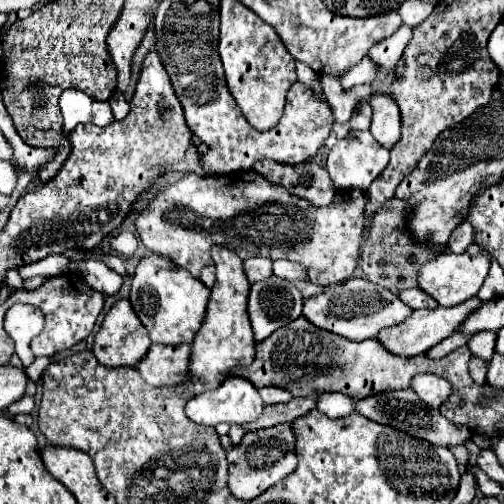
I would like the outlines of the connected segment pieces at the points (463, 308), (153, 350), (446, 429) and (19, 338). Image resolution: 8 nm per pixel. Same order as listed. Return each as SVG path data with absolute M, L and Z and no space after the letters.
M474 296L472 300L466 300L464 304L456 304L452 308L446 308L446 306L436 306L434 310L416 310L412 312L412 316L408 320L404 320L404 324L398 324L396 328L386 328L384 332L380 332L378 340L392 352L392 354L398 354L398 356L416 356L416 354L422 354L422 352L428 352L432 346L440 344L444 338L452 336L460 326L462 322L472 314L476 312L484 302Z
M152 344L146 356L134 366L150 386L174 386L186 382L190 344L168 346Z
M406 388L406 390L400 390L400 392L382 392L380 396L368 396L368 400L356 402L356 412L364 414L366 418L370 418L370 420L374 420L378 424L392 426L396 430L402 430L402 432L406 432L406 434L410 434L414 438L426 440L426 442L436 444L436 446L446 446L446 448L460 446L466 440L470 440L470 436L472 436L468 426L452 424L436 408L428 408L428 404L424 404L416 396L416 392L412 392L412 388Z
M14 304L4 318L4 326L16 342L16 354L24 366L34 362L34 354L30 350L30 340L42 330L44 316L38 308L26 304Z

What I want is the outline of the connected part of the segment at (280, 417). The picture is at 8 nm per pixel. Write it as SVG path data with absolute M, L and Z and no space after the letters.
M292 398L288 404L272 404L272 406L264 408L264 412L260 414L258 420L254 420L252 424L244 424L244 428L246 430L260 430L260 428L272 428L282 422L294 422L300 416L314 410L316 404L318 404L316 398L308 398L308 400Z

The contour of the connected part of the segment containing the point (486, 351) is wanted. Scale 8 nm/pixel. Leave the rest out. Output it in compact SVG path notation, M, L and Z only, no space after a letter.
M478 332L468 340L468 348L472 356L478 356L488 362L494 354L494 344L496 344L496 332Z

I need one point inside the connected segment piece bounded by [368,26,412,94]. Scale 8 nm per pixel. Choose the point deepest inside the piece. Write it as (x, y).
(388, 53)

